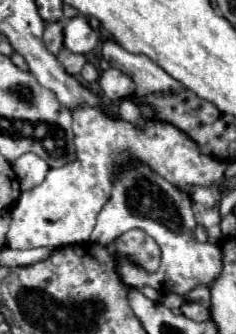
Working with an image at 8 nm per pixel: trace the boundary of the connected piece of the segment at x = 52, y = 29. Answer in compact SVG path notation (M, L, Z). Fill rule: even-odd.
M47 23L43 43L49 49L49 53L57 55L59 49L63 49L63 23Z

